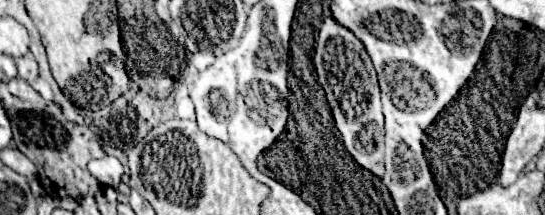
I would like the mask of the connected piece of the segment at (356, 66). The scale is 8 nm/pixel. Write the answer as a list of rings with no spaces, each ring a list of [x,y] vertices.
[[[327,17],[319,29],[313,65],[317,71],[317,81],[327,93],[327,101],[329,101],[335,125],[343,137],[347,151],[363,169],[381,177],[383,157],[385,157],[383,113],[381,113],[377,73],[365,45],[339,21],[335,21],[333,17]]]

